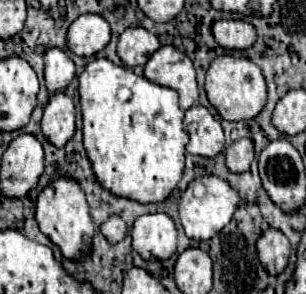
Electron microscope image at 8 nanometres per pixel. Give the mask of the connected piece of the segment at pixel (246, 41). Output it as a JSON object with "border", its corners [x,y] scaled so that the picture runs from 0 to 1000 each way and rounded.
{"border":[[[722,65],[696,85],[709,146],[735,167],[807,167],[833,146],[840,112],[814,71],[794,65]]]}

